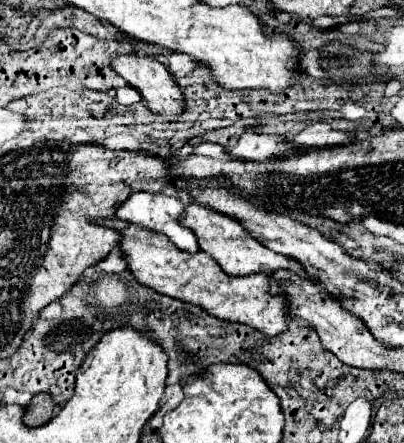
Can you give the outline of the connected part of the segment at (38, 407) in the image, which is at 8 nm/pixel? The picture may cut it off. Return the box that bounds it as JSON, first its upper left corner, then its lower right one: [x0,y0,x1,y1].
[22,392,58,426]

